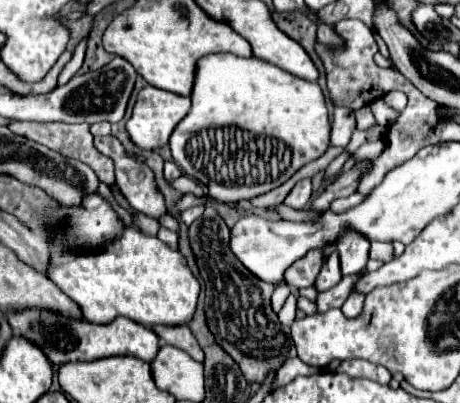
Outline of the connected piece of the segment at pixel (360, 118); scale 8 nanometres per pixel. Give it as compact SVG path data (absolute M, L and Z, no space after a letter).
M364 106L364 108L356 110L354 114L356 114L358 130L366 130L366 128L370 128L372 124L376 124L376 120L374 120L374 116L372 116L372 112L370 112L370 106Z

